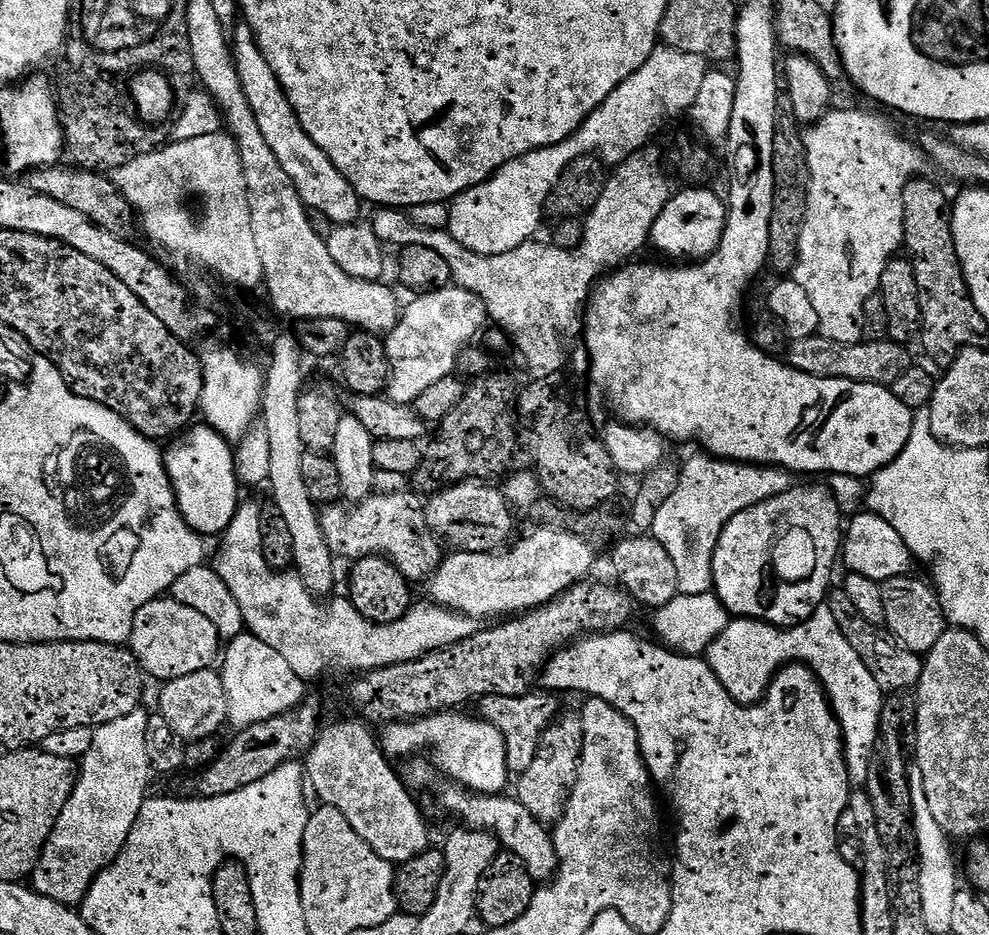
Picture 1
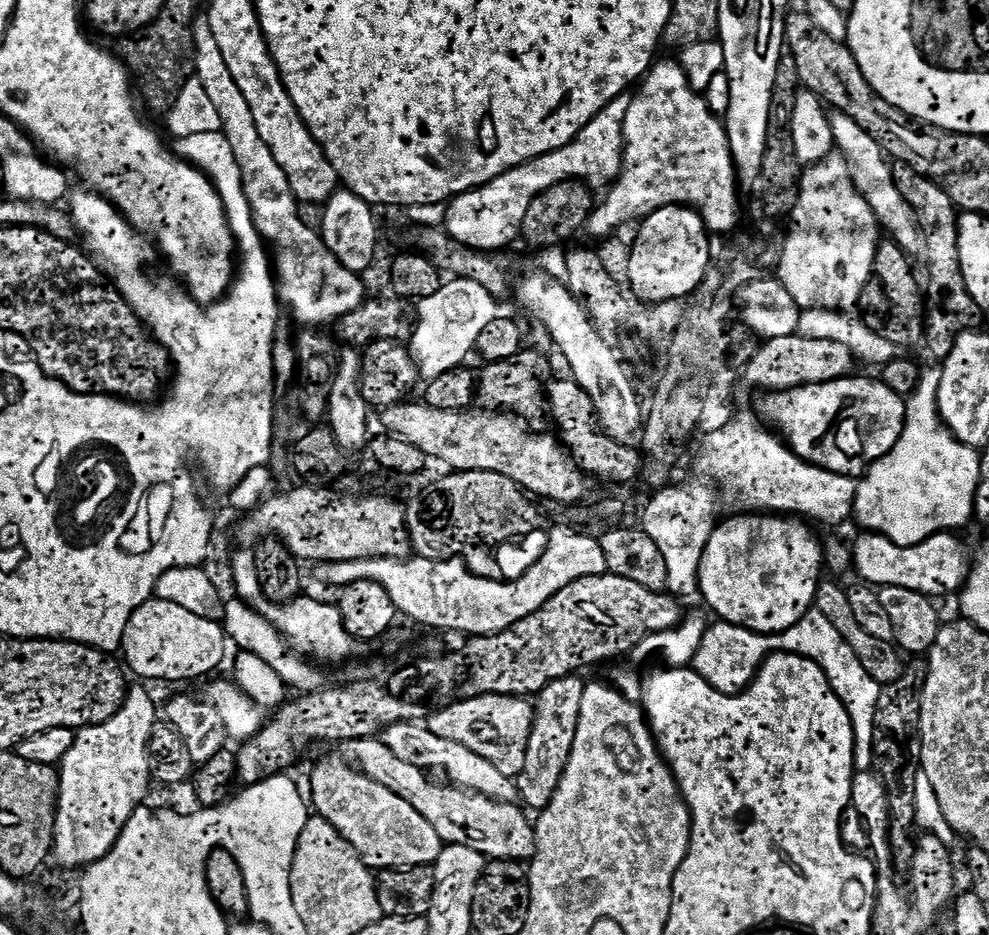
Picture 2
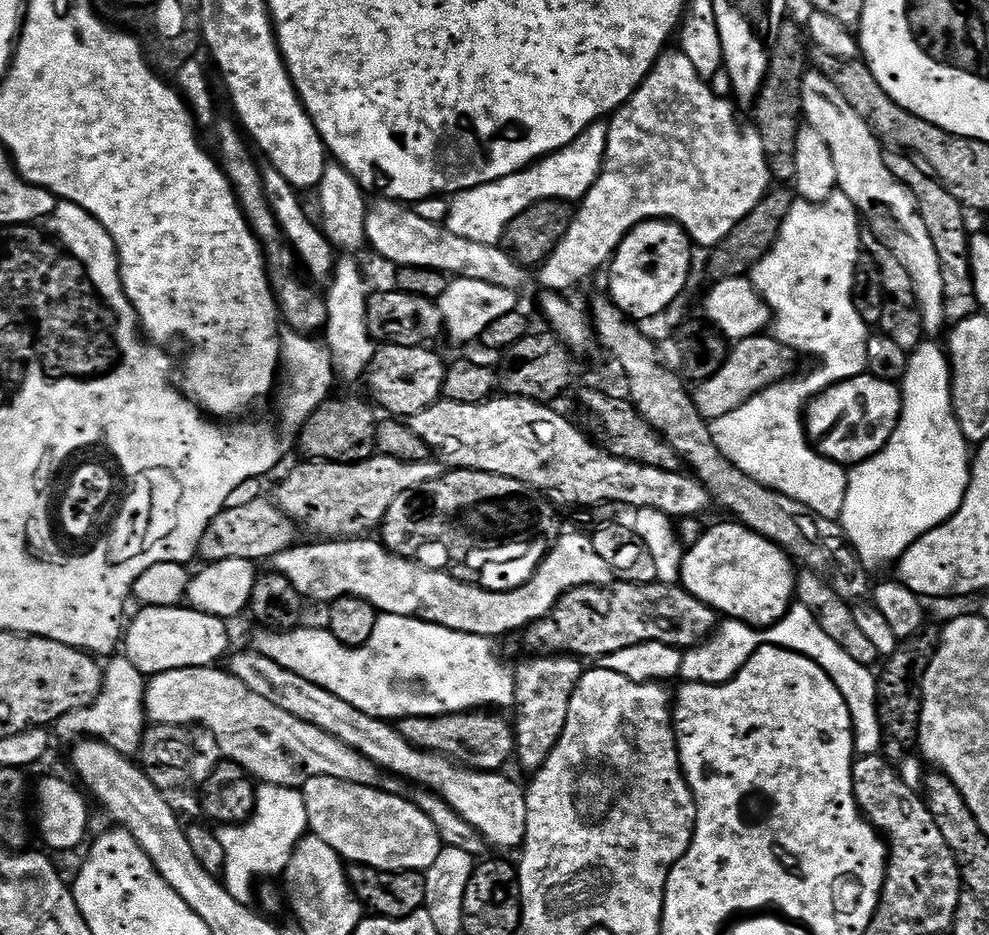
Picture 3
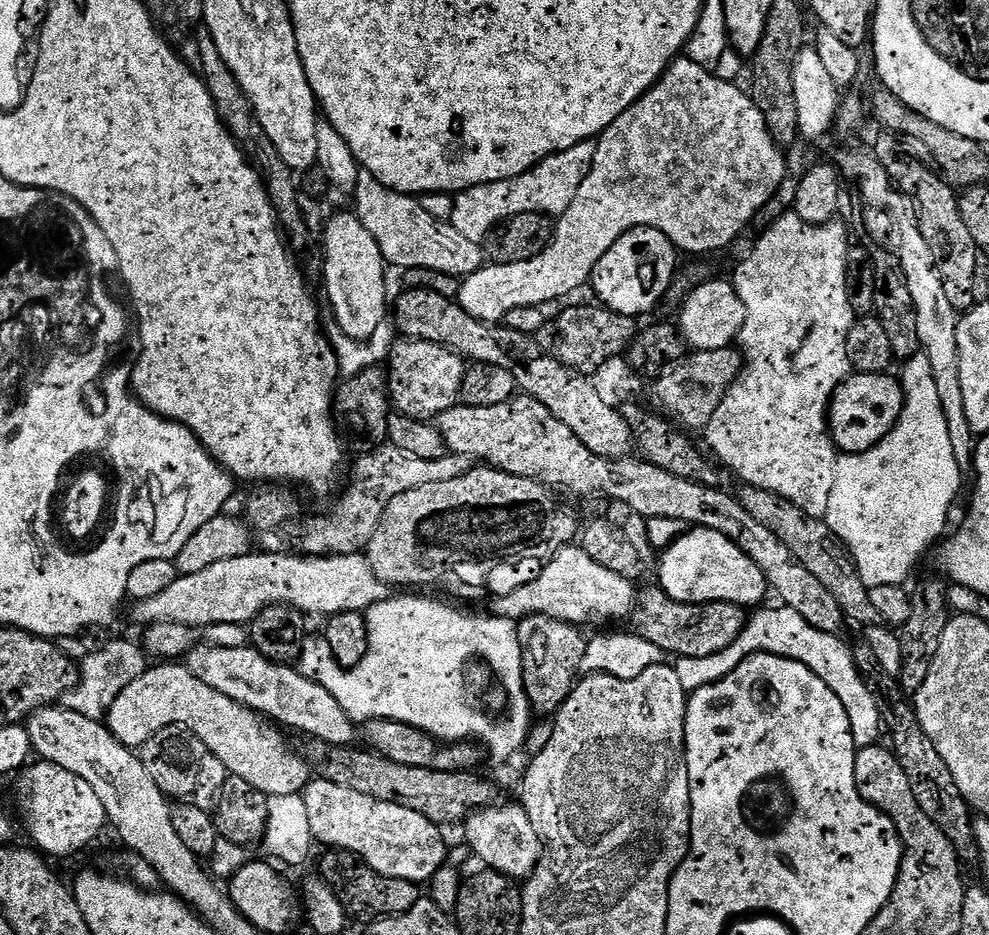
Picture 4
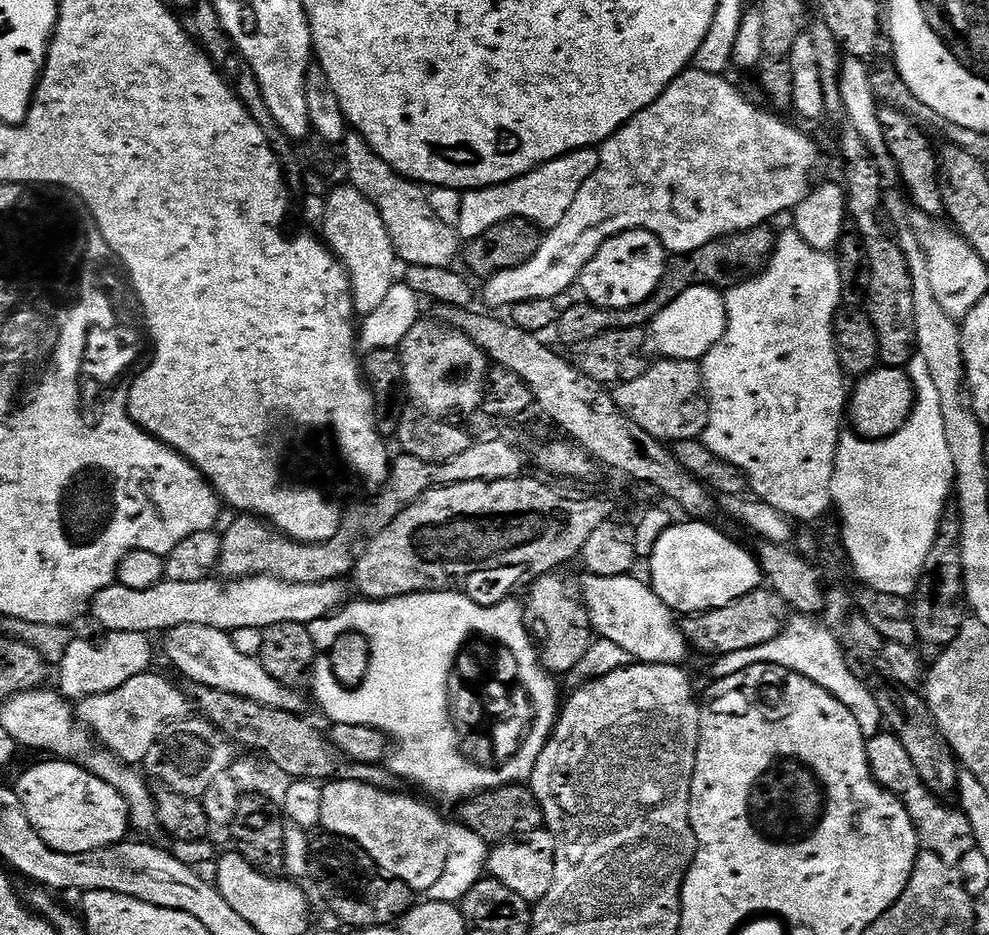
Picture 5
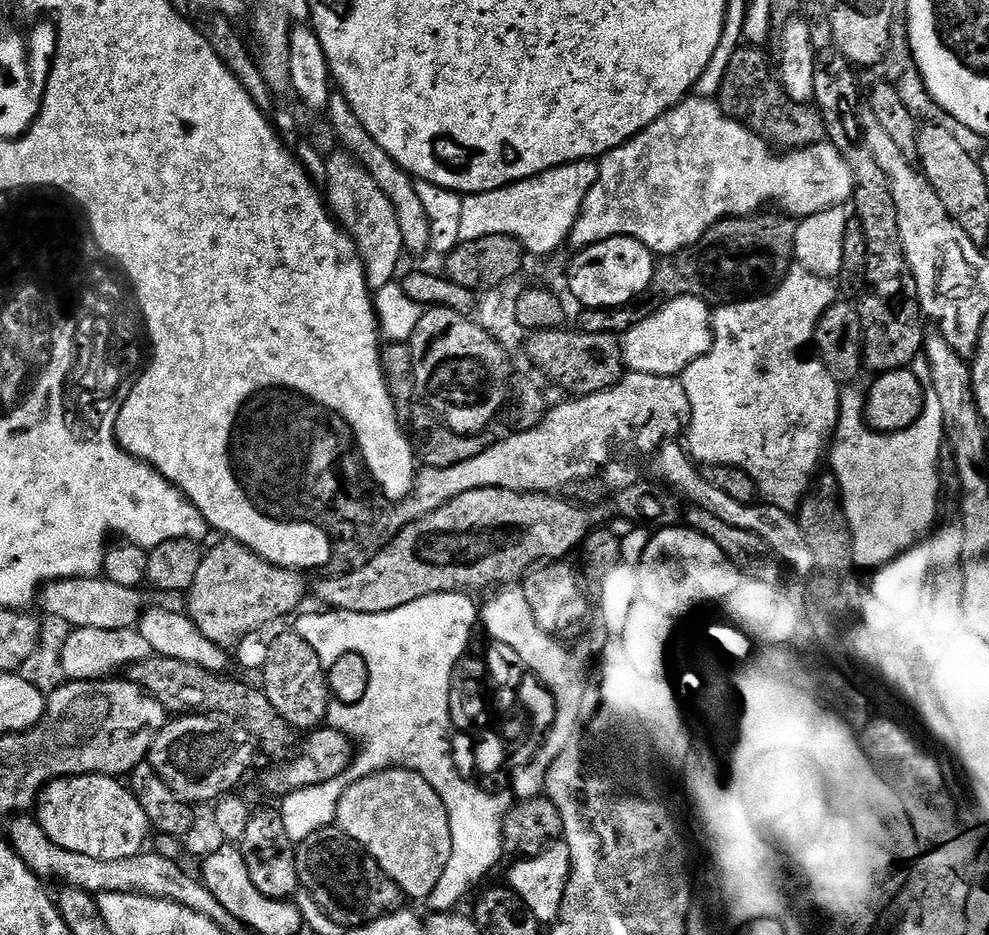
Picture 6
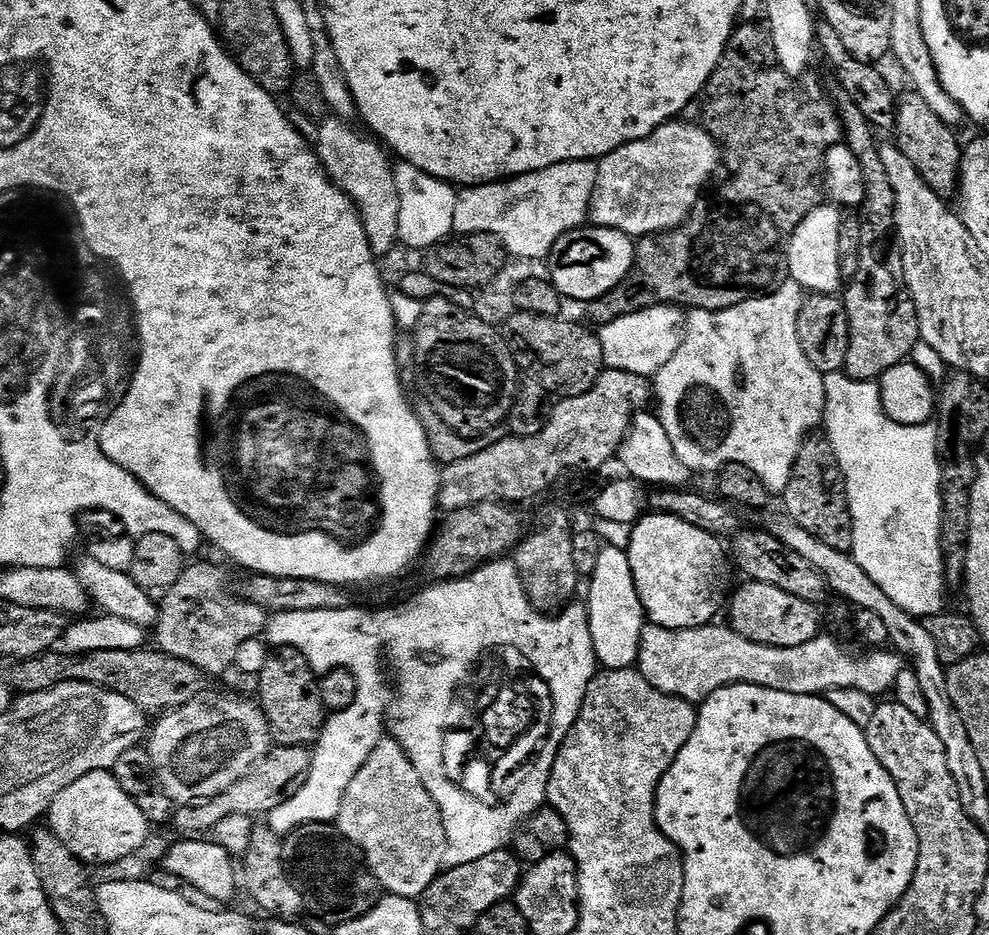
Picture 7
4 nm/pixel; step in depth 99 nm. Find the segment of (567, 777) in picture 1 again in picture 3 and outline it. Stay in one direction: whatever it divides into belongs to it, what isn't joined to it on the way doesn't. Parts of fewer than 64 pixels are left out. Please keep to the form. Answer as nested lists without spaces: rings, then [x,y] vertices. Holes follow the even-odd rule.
[[[548,654],[543,658],[532,658],[515,667],[516,703],[514,713],[515,759],[520,759],[528,774],[534,774],[546,762],[550,750],[562,738],[566,726],[566,714],[570,714],[570,698],[583,678],[585,665],[575,656]]]

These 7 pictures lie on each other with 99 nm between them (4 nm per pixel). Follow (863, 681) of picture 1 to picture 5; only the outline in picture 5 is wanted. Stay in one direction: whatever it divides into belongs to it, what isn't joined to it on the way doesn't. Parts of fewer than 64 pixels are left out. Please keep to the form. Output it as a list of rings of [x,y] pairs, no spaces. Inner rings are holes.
[[[799,614],[793,615],[778,634],[778,638],[762,646],[754,646],[750,650],[738,650],[734,654],[726,654],[715,662],[717,664],[713,666],[712,672],[713,677],[716,678],[738,674],[750,666],[759,664],[773,664],[802,674],[802,678],[810,678],[810,682],[822,686],[822,690],[838,698],[838,702],[842,702],[842,706],[846,706],[846,710],[850,710],[850,714],[858,718],[858,726],[865,738],[876,736],[882,731],[884,719],[878,710],[878,702],[874,702],[874,694],[866,686],[862,686],[862,682],[858,682],[854,674],[850,674],[850,666],[846,666],[846,658],[834,634],[815,619]]]

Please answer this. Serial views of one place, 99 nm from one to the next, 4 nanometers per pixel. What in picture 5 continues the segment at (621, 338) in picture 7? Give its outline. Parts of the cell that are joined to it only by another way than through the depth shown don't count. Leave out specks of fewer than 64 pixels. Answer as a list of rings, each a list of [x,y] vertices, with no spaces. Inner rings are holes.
[[[694,286],[686,290],[662,314],[658,314],[652,319],[650,325],[650,348],[656,351],[657,357],[666,360],[694,360],[703,361],[705,354],[712,349],[719,340],[724,339],[724,333],[728,330],[728,314],[724,305],[724,292],[718,288],[707,288],[706,286]]]

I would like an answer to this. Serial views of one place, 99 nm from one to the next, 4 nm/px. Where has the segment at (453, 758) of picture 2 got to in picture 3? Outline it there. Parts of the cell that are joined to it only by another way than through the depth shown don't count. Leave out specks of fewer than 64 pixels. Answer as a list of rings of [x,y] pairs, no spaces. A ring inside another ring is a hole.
[[[255,650],[234,656],[230,665],[232,675],[250,686],[254,694],[262,694],[262,698],[274,702],[274,706],[282,706],[286,714],[294,714],[294,718],[346,742],[346,746],[370,758],[370,762],[384,769],[385,773],[404,782],[413,780],[420,784],[416,786],[436,793],[482,837],[489,849],[519,849],[523,845],[526,838],[525,789],[519,788],[510,777],[499,771],[473,771],[446,756],[418,748],[399,733],[395,723],[367,716],[362,714],[362,710],[354,710],[350,702],[342,702],[342,698],[330,694],[330,690],[322,690],[322,686],[314,686],[314,682],[306,682],[306,678],[298,678],[298,674],[290,674],[290,670],[278,666],[278,662],[270,662]]]

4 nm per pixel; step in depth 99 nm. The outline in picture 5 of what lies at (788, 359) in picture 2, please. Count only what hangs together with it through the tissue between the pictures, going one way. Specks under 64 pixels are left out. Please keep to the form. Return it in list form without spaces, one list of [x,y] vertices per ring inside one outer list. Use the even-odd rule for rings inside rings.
[[[660,358],[655,362],[657,364],[653,363],[648,371],[634,378],[634,382],[626,382],[615,389],[616,405],[656,440],[675,442],[703,437],[708,425],[708,408],[702,406],[701,365],[694,360]]]

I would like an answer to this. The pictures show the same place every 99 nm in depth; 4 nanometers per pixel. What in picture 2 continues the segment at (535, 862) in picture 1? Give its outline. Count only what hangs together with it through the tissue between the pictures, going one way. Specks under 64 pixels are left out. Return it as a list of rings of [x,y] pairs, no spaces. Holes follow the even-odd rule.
[[[376,736],[343,741],[342,748],[343,759],[359,772],[374,778],[380,786],[386,786],[386,790],[394,790],[398,798],[410,802],[410,806],[414,806],[414,810],[418,810],[418,814],[422,814],[422,818],[426,818],[426,822],[438,830],[438,838],[444,844],[470,846],[470,850],[478,850],[478,854],[488,860],[520,860],[520,848],[535,849],[536,830],[533,821],[530,816],[528,820],[529,813],[519,803],[507,804],[468,788],[458,788],[451,782],[439,784],[431,780],[436,778],[425,769],[410,766],[410,762],[402,762],[402,758],[398,758],[390,746],[386,746],[383,739]]]

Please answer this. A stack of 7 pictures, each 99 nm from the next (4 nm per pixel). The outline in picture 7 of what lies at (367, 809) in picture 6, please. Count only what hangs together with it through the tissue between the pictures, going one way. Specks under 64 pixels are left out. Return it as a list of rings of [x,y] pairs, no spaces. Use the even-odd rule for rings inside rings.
[[[394,738],[381,740],[362,770],[354,774],[340,807],[338,827],[364,853],[369,870],[385,893],[416,900],[445,871],[448,839],[442,814],[422,786],[414,762]]]

